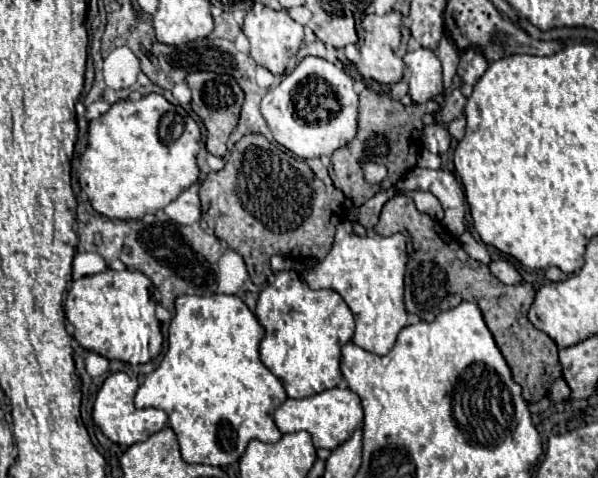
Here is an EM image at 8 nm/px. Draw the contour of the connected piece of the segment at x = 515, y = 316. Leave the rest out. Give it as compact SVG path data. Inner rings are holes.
M395 195L383 205L377 227L383 233L403 233L409 247L409 267L405 275L405 305L409 313L431 321L439 311L457 307L461 301L475 301L491 329L501 353L505 355L513 379L523 387L523 399L535 403L547 397L549 387L561 377L561 365L557 359L557 345L549 335L533 327L527 319L527 311L535 299L535 291L529 283L505 285L491 275L489 267L471 259L455 239L447 235L443 225L433 221L427 213L419 213L413 199L407 195ZM409 203L409 213L407 213Z

